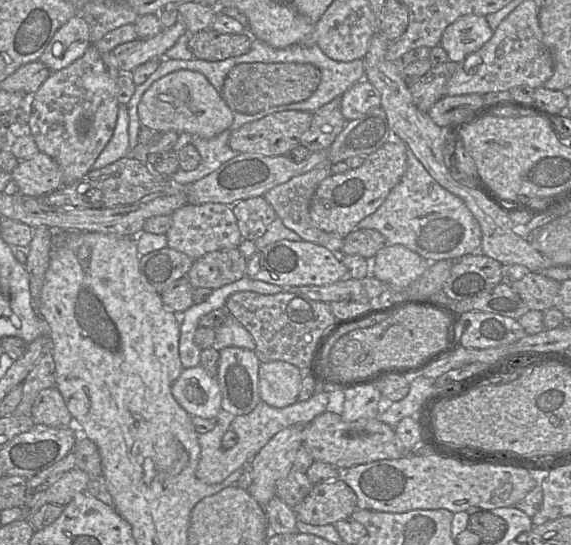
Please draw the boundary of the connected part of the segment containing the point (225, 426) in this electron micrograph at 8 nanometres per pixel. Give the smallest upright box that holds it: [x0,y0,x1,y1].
[196,385,337,484]

